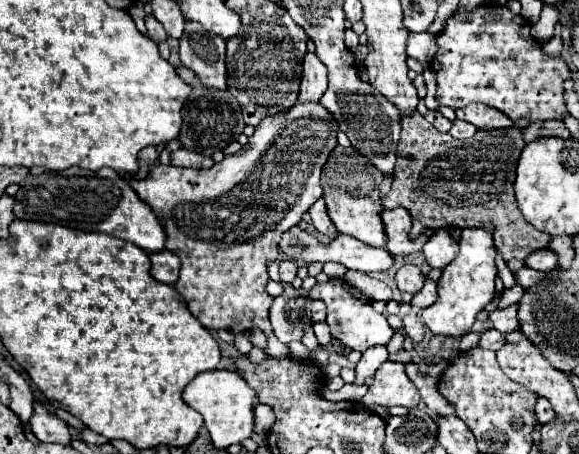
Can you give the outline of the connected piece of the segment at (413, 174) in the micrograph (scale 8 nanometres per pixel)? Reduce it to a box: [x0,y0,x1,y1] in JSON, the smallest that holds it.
[382,112,550,262]

